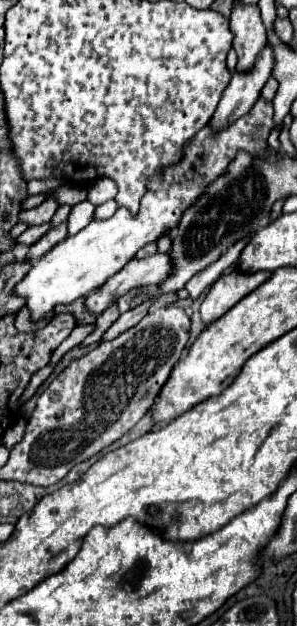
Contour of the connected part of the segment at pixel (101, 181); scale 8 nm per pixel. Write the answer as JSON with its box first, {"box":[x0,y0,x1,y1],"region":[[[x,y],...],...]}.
{"box":[89,178,117,206],"region":[[[95,178],[89,182],[89,202],[95,206],[113,200],[117,196],[117,184],[111,178]]]}

